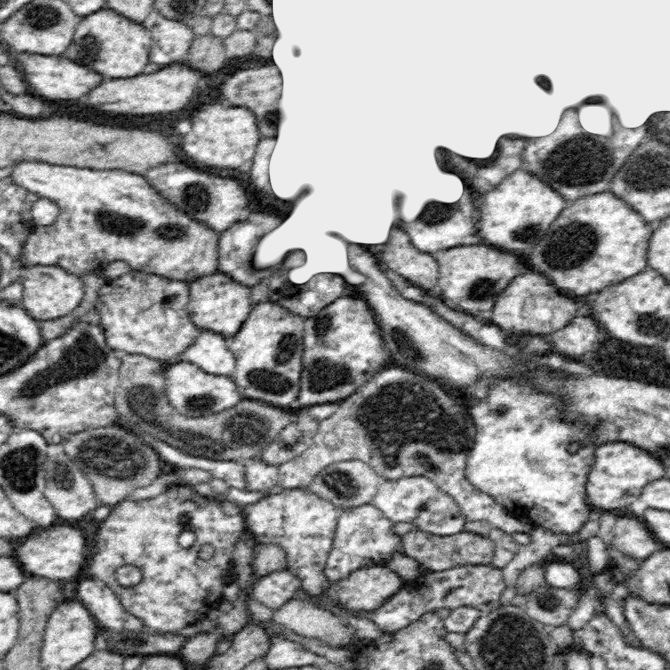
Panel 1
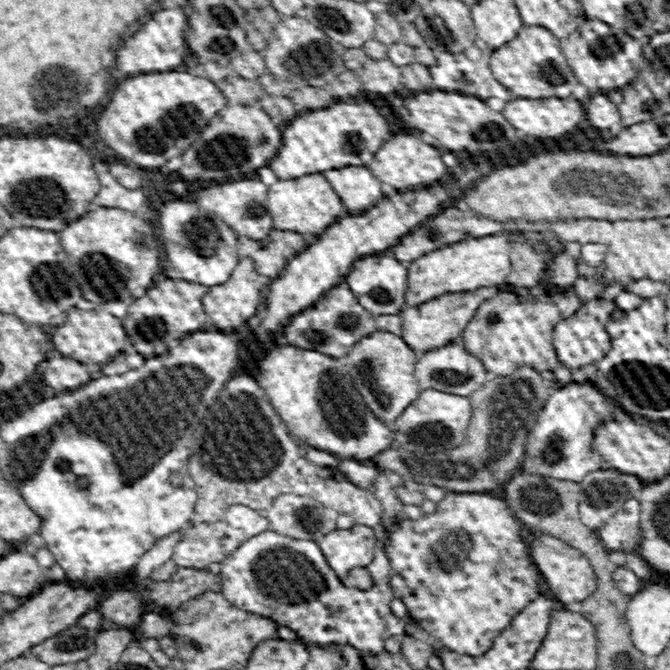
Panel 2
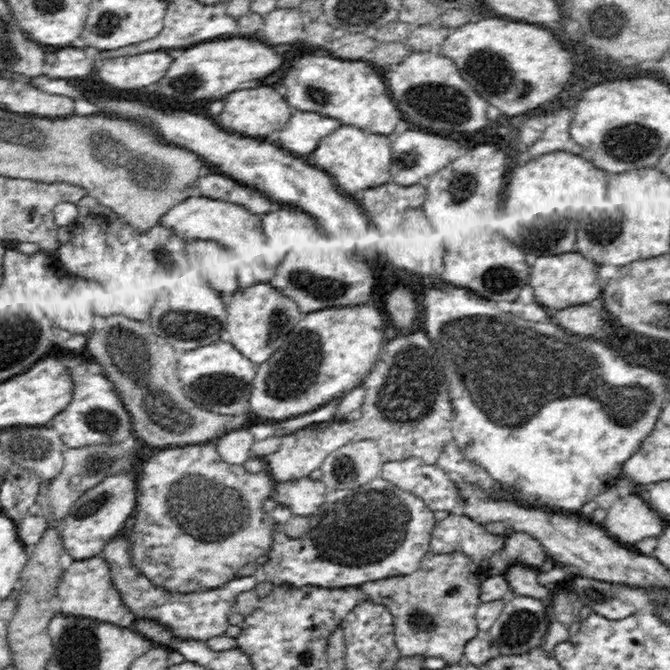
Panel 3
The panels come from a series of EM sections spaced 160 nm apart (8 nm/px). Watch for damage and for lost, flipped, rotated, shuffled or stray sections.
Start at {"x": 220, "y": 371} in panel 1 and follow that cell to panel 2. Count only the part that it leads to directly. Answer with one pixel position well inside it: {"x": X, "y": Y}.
{"x": 450, "y": 369}

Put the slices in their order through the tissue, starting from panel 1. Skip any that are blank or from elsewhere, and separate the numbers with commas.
1, 2, 3

